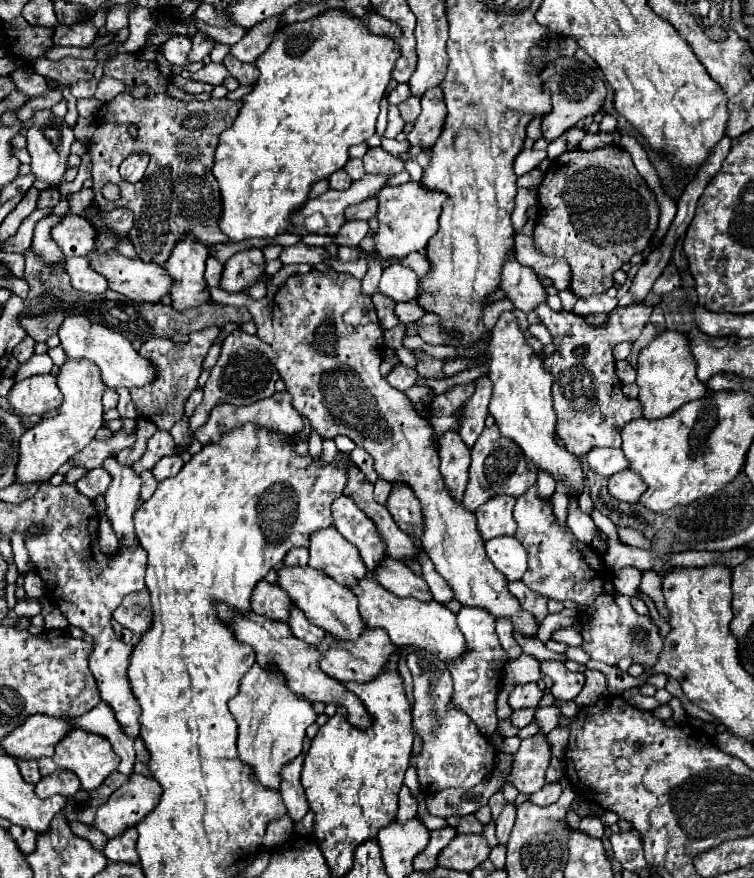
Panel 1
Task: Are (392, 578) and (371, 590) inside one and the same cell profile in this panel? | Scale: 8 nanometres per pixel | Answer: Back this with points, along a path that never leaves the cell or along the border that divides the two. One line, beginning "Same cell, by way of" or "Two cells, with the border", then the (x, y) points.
Two cells, with the border (369, 575), (376, 579), (378, 584), (381, 584), (386, 590), (396, 594), (396, 596), (402, 598), (412, 597), (424, 602), (429, 602), (433, 599)

